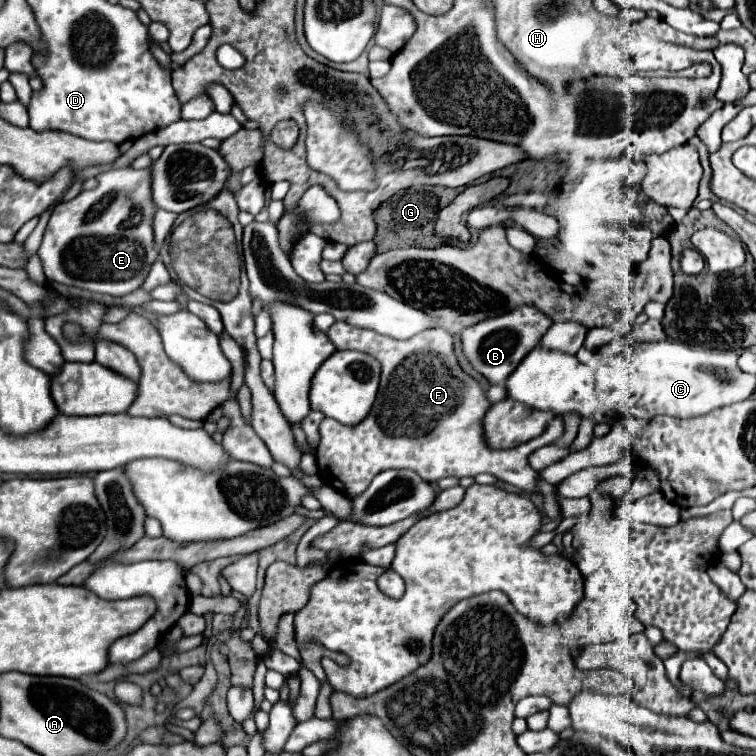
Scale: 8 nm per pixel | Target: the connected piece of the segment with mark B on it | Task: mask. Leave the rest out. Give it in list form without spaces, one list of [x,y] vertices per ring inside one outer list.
[[[520,306],[514,312],[508,312],[492,320],[484,320],[476,326],[462,330],[462,352],[474,366],[474,370],[482,374],[490,384],[502,384],[522,362],[522,358],[540,342],[542,334],[550,328],[550,324],[550,318],[546,318],[540,310],[534,310],[532,306]]]

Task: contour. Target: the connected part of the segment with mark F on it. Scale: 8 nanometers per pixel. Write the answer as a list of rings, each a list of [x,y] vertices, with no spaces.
[[[334,322],[326,336],[336,350],[366,352],[382,364],[378,396],[370,414],[358,426],[346,426],[334,422],[334,418],[324,418],[320,424],[316,460],[326,486],[342,494],[358,494],[370,486],[376,474],[410,468],[426,482],[436,482],[444,476],[462,478],[488,472],[524,492],[536,490],[538,472],[528,466],[528,456],[536,448],[552,444],[562,434],[562,418],[552,418],[538,440],[528,440],[522,448],[488,448],[482,436],[482,418],[490,402],[480,384],[460,370],[452,352],[454,338],[448,332],[426,330],[410,340],[394,340],[374,330]]]

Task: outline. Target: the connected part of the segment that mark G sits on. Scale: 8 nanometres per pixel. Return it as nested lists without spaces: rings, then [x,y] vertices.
[[[414,186],[408,190],[400,190],[396,192],[390,200],[386,200],[376,212],[374,212],[374,220],[378,226],[378,232],[374,236],[376,242],[376,252],[386,252],[392,248],[406,248],[406,246],[422,246],[422,248],[436,248],[440,244],[444,244],[446,240],[436,238],[432,234],[434,222],[438,212],[448,206],[458,194],[462,192],[462,188],[442,188],[442,186]]]

